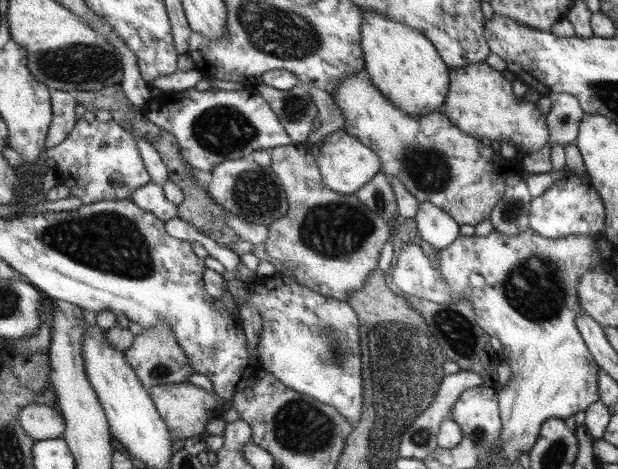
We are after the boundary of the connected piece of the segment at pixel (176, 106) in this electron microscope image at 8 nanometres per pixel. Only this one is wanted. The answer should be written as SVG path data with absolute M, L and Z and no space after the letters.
M193 87L180 93L162 92L151 96L143 108L151 123L158 124L176 137L187 164L201 171L214 170L227 160L249 158L257 150L270 151L279 146L293 145L282 120L257 91L198 91Z

